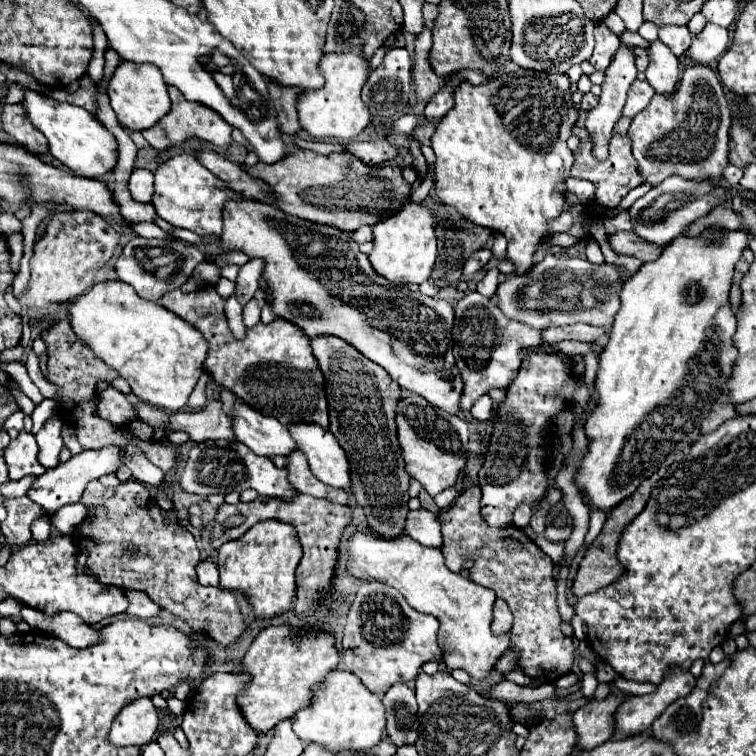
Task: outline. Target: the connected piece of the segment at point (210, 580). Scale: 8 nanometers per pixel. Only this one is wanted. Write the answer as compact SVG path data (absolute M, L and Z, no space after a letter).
M202 560L196 566L196 572L198 572L198 582L200 584L204 584L204 586L218 586L218 582L220 582L218 566L212 560Z

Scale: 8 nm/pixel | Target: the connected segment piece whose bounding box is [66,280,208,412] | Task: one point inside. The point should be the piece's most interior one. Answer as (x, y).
(160, 356)

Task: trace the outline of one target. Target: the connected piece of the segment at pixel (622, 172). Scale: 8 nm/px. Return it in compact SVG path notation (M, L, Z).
M612 136L612 140L610 140L610 156L604 162L598 162L590 154L590 140L582 140L580 150L574 156L576 156L576 162L574 162L572 170L570 170L570 176L592 180L596 184L596 202L600 202L604 206L610 206L610 208L618 206L622 196L626 196L632 188L636 188L636 186L640 186L644 182L642 176L636 170L638 166L636 166L636 160L632 156L632 146L630 146L628 136Z

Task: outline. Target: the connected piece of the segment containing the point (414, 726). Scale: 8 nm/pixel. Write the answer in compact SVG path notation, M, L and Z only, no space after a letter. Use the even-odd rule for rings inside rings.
M396 684L384 694L386 718L388 718L388 738L396 746L414 744L418 738L418 704L414 690L406 684Z

